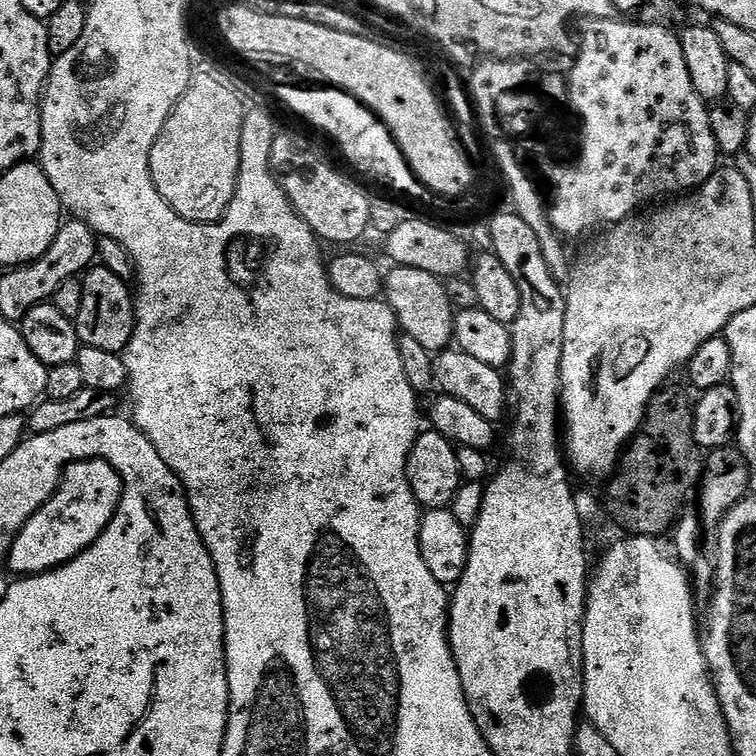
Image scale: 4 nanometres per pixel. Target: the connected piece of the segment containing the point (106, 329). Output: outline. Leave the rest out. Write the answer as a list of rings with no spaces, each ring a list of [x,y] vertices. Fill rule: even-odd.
[[[101,264],[89,267],[83,278],[80,312],[74,323],[83,347],[123,353],[133,336],[136,325],[135,299],[129,283]]]

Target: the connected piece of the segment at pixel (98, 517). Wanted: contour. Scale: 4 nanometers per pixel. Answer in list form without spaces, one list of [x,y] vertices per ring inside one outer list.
[[[78,460],[69,464],[52,497],[20,527],[8,550],[7,567],[23,578],[51,572],[70,562],[104,533],[104,527],[112,521],[120,505],[123,492],[119,474],[106,461]]]

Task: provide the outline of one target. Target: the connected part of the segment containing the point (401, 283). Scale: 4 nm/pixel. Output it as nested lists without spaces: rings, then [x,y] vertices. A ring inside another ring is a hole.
[[[399,266],[393,267],[391,270],[393,271],[392,273],[387,273],[384,276],[382,296],[394,310],[399,331],[414,338],[419,345],[424,346],[431,354],[444,351],[454,340],[452,334],[454,309],[444,289],[444,280],[434,274],[426,274],[426,270],[414,270],[413,268],[402,268]]]

